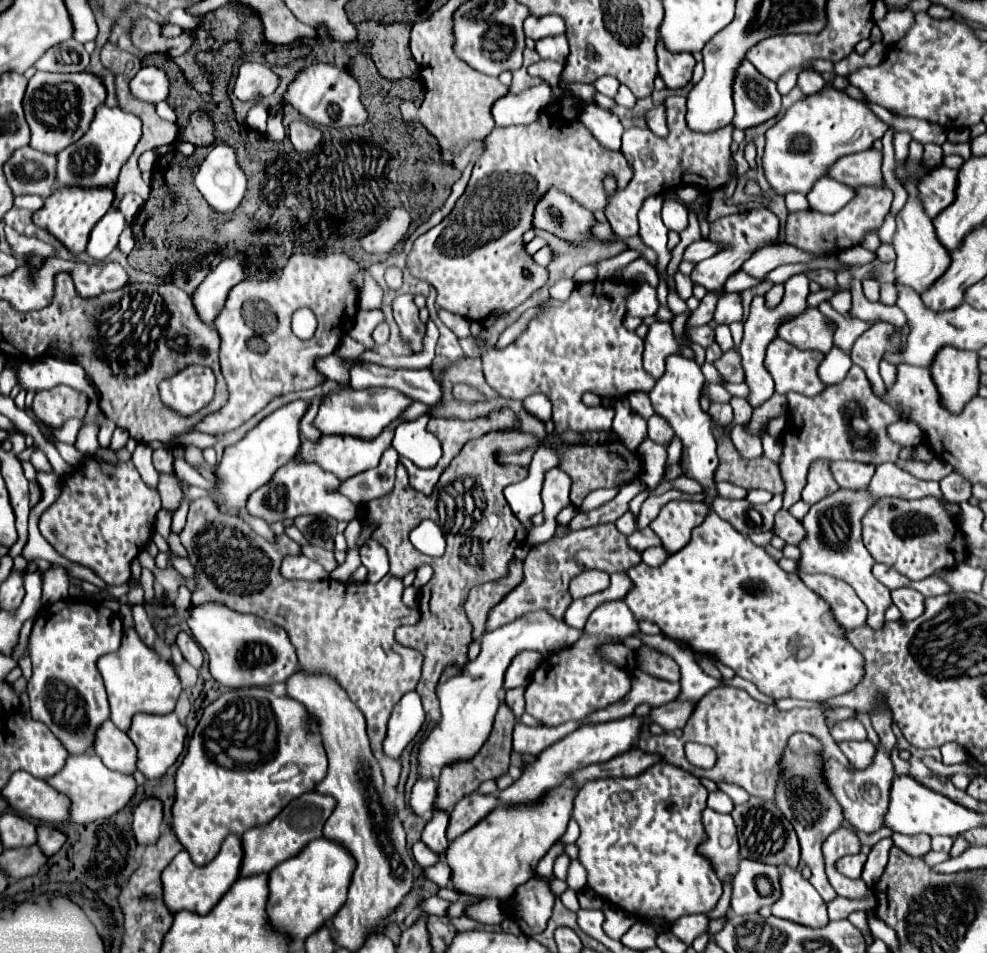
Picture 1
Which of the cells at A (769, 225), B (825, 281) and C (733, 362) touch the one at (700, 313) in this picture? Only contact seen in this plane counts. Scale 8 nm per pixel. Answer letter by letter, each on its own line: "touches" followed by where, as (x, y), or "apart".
A: touches (715, 293)
B: apart
C: apart

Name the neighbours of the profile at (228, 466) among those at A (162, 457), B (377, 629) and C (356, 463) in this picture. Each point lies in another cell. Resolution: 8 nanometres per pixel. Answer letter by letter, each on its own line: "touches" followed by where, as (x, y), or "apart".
A: apart
B: touches (220, 507)
C: touches (300, 449)

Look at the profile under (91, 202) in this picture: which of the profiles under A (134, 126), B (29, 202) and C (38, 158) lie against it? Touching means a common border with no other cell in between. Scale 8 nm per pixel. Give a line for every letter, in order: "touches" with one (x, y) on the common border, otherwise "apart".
A: touches (85, 187)
B: touches (42, 207)
C: touches (51, 192)

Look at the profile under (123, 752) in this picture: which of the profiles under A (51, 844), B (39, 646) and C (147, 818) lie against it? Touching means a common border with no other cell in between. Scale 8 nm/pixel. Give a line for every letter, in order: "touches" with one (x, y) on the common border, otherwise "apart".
A: apart
B: touches (95, 732)
C: apart

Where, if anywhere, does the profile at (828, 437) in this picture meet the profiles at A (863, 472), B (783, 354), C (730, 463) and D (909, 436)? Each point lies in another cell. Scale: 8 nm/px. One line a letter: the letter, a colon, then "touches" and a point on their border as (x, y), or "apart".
A: touches (855, 460)
B: touches (805, 394)
C: touches (782, 477)
D: touches (888, 436)

